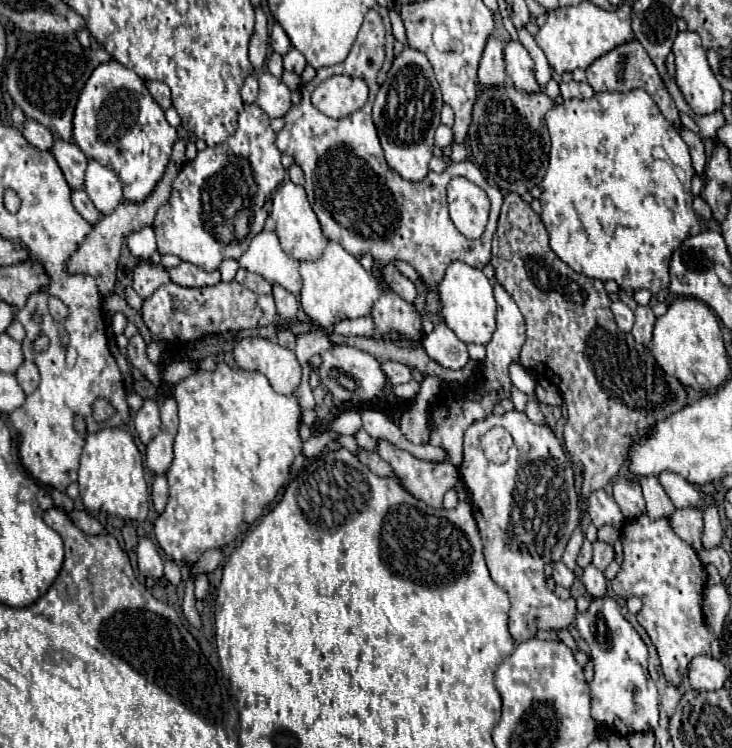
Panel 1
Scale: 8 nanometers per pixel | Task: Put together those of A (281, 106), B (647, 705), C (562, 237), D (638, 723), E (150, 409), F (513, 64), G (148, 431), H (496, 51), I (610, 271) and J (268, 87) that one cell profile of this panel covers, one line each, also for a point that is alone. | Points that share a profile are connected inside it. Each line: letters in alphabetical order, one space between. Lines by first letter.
A J
B D
C I
E G
F
H

